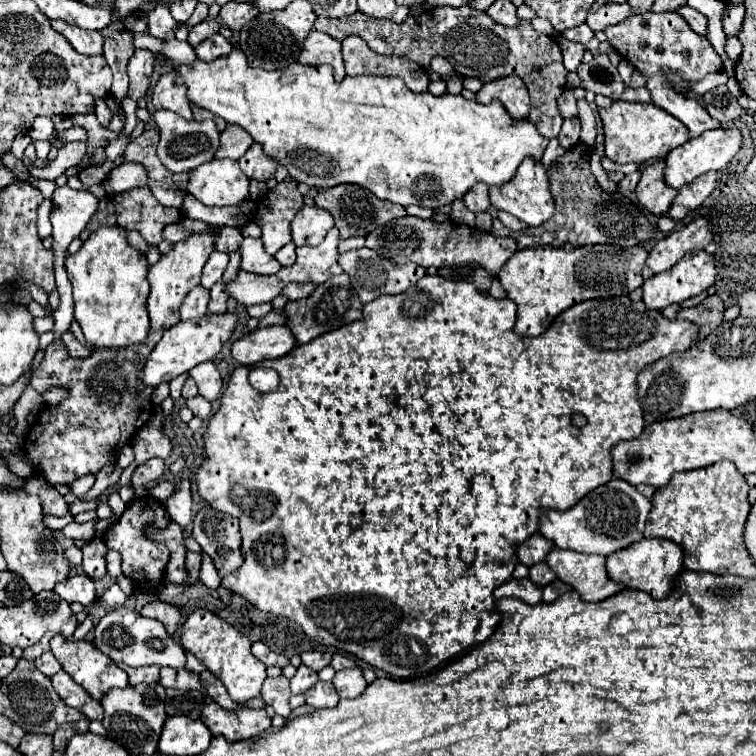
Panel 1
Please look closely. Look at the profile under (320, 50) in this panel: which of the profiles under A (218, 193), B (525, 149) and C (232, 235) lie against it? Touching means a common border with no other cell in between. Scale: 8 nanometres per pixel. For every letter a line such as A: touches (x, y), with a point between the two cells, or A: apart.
A: apart
B: touches (325, 64)
C: apart

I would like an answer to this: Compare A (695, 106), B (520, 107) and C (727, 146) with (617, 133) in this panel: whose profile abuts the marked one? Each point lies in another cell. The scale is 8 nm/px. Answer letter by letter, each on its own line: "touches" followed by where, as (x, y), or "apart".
A: touches (675, 118)
B: apart
C: touches (678, 146)

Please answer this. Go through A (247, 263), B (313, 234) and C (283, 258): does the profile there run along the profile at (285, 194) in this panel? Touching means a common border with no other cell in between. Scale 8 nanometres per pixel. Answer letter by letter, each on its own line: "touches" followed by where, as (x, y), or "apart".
A: touches (265, 249)
B: touches (291, 221)
C: touches (282, 246)

